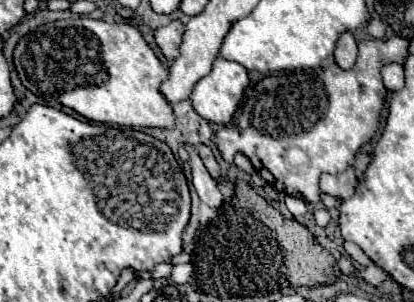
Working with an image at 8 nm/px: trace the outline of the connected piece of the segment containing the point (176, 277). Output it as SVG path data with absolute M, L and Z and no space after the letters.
M180 264L180 266L172 268L169 279L180 286L180 284L186 284L190 280L190 276L192 276L192 266L190 264Z

